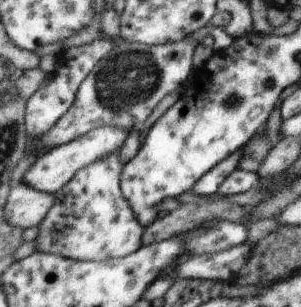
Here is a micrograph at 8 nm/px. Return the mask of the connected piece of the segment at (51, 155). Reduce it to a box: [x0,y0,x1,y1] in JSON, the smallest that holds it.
[21,125,130,193]

